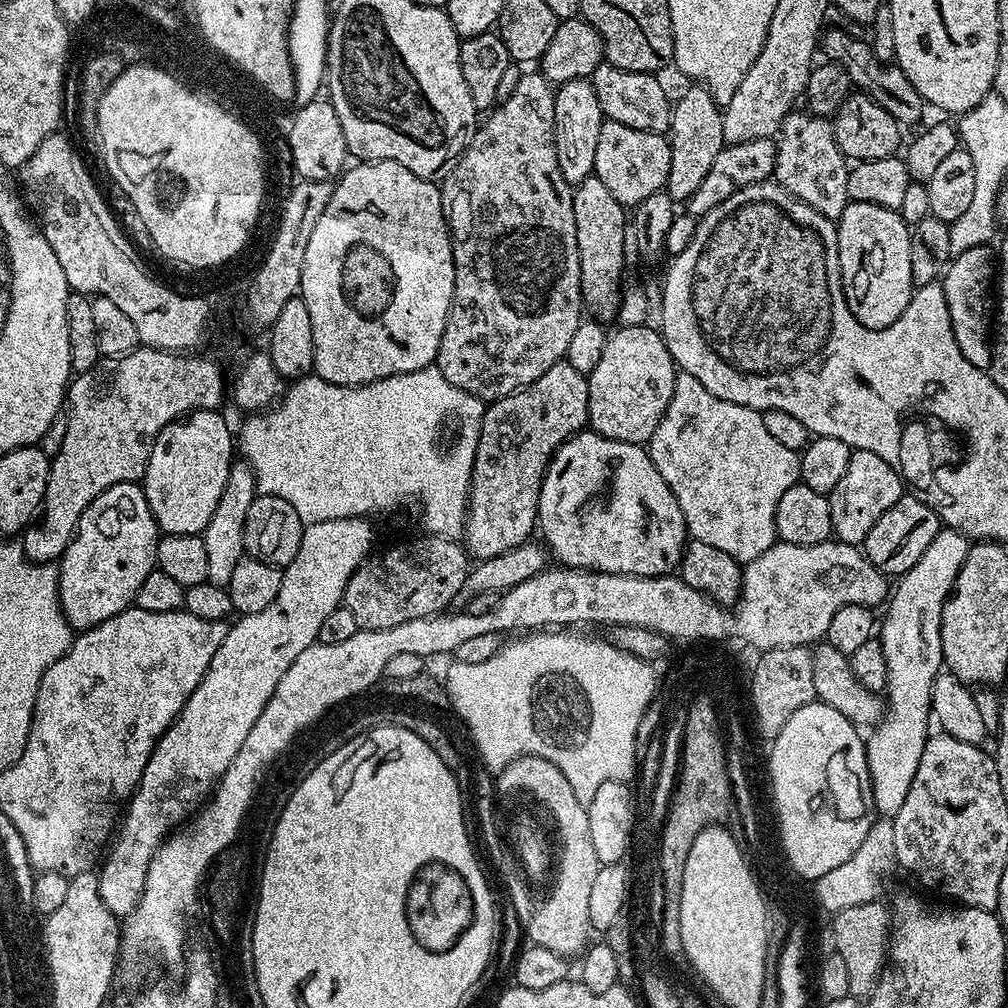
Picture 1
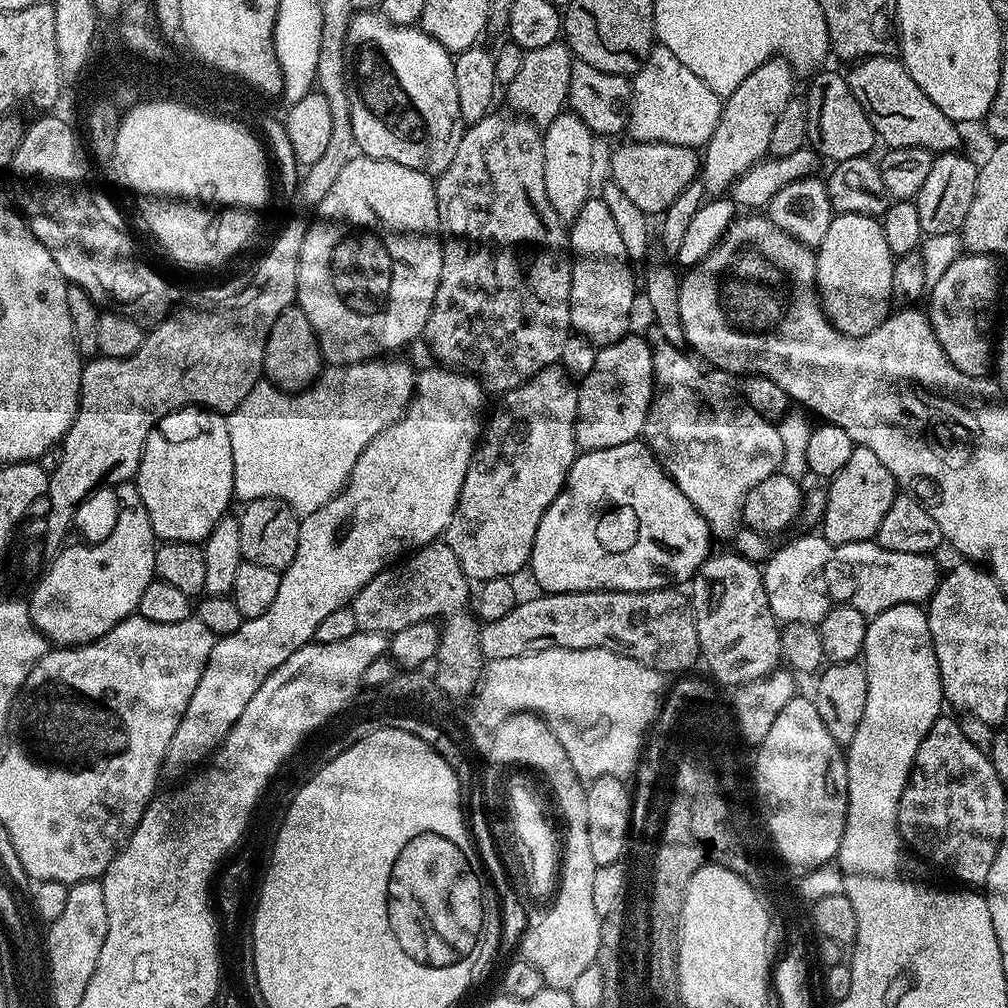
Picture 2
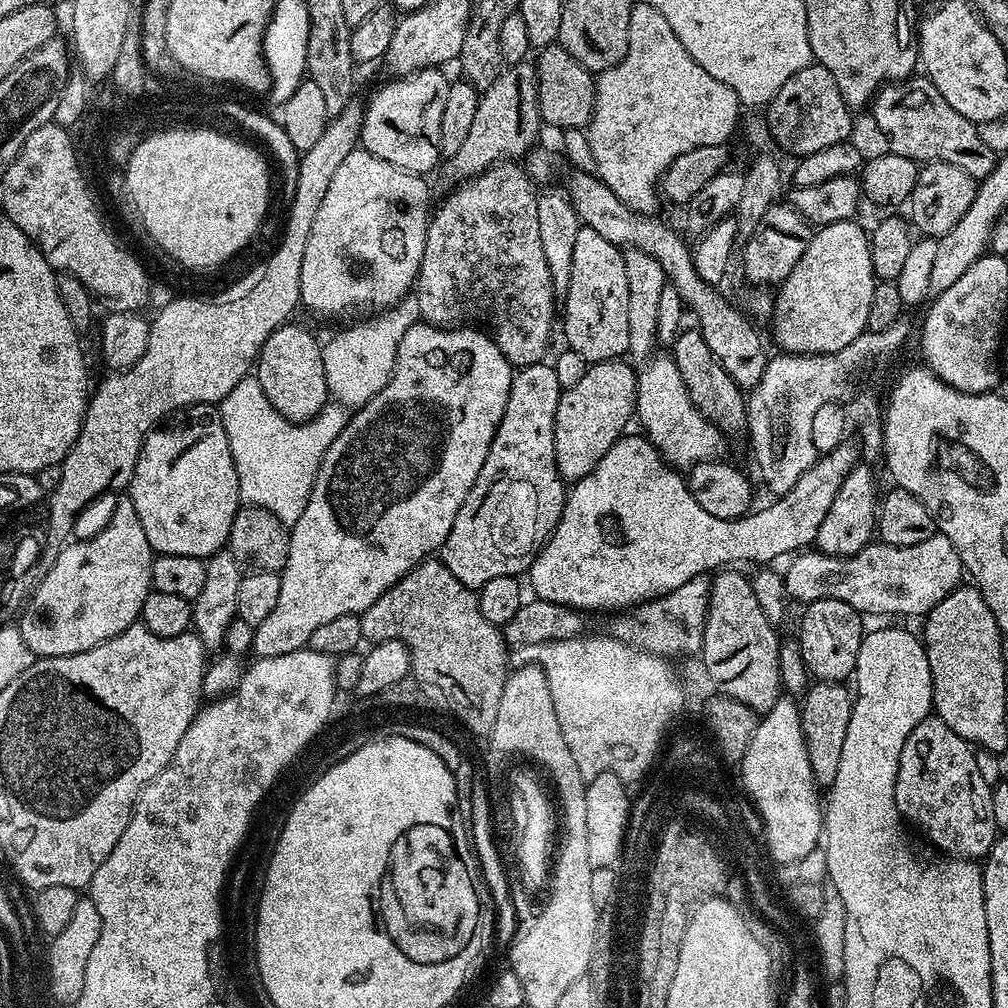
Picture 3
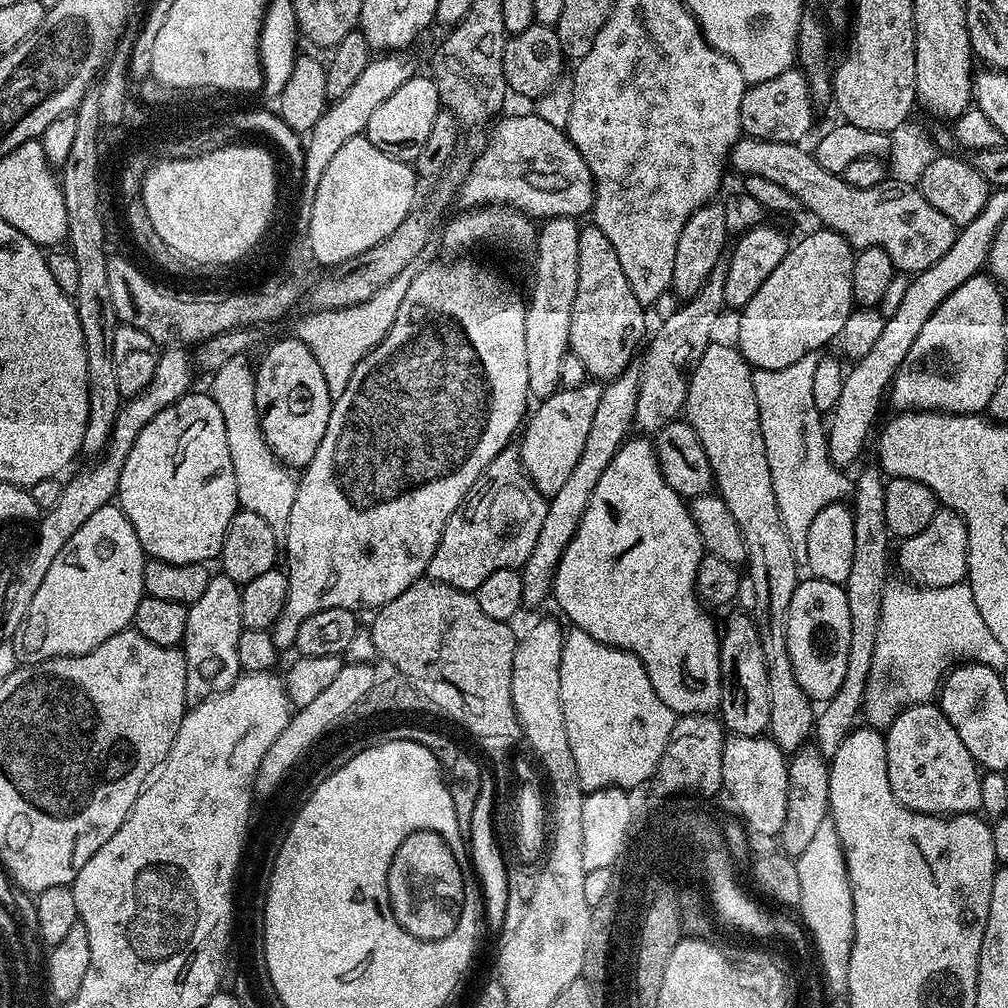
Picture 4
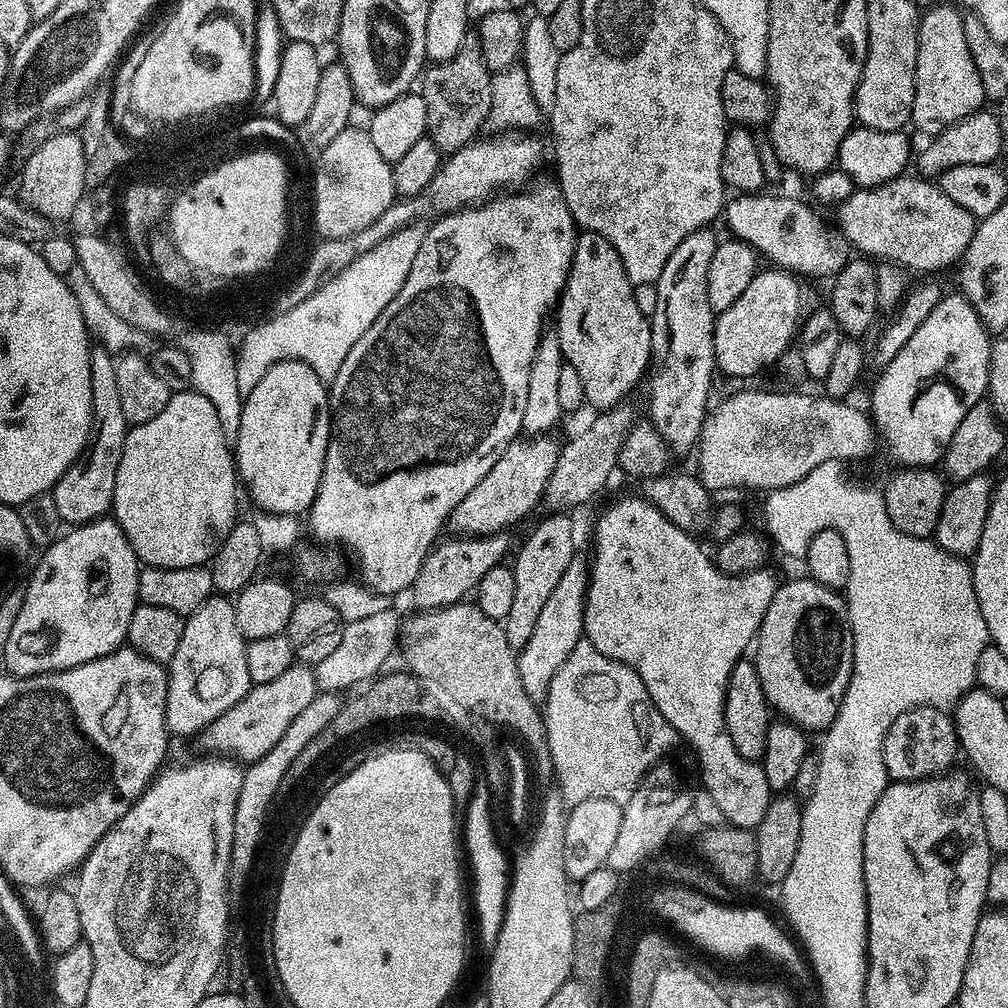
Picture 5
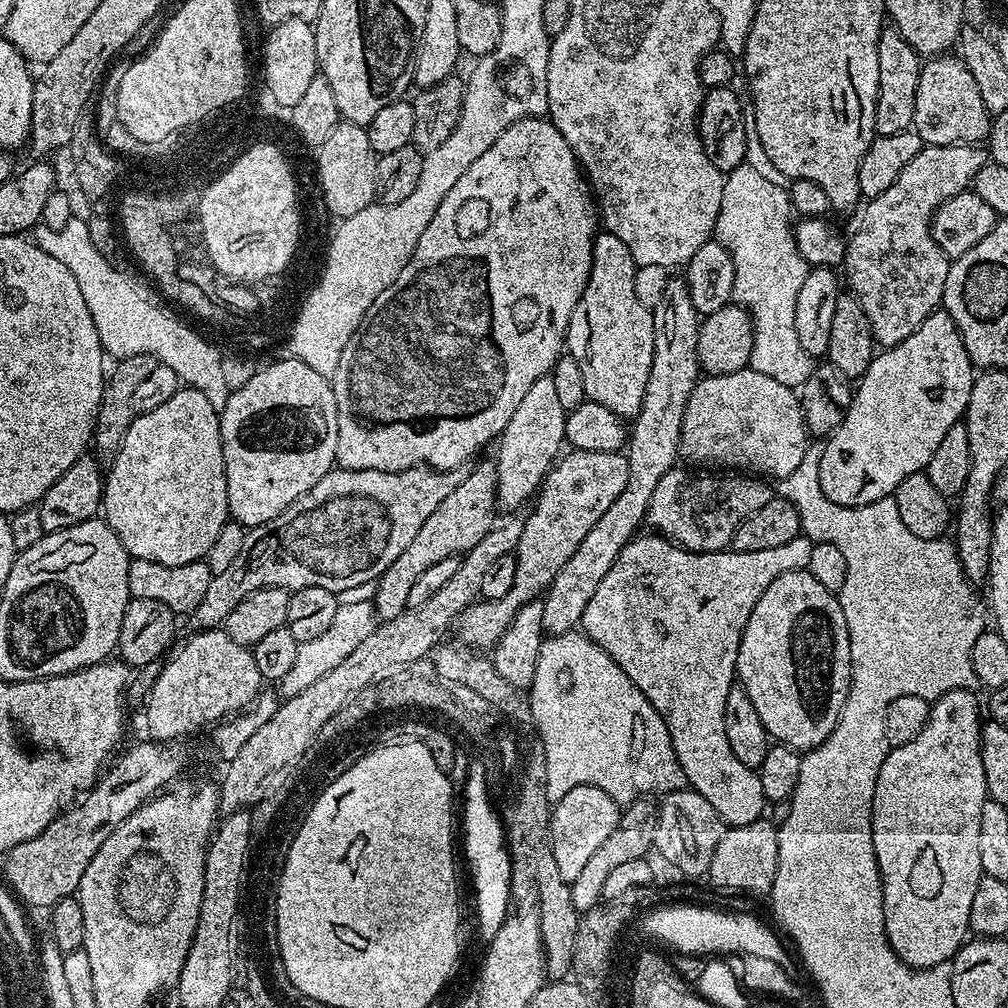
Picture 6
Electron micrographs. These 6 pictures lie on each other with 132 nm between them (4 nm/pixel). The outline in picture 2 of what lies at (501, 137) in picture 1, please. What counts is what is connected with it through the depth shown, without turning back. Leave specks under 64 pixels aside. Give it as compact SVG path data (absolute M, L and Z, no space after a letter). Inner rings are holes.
M493 111L483 116L477 124L465 127L462 138L458 142L458 150L454 150L454 159L446 170L441 172L435 181L436 205L440 219L439 235L442 237L442 278L438 278L438 290L434 294L434 302L430 310L430 318L424 327L423 343L428 343L432 351L433 361L443 367L458 372L466 372L476 377L480 385L489 393L503 394L522 386L538 370L551 368L559 361L562 345L572 332L570 322L570 282L572 281L572 257L568 242L569 229L565 221L550 206L550 198L546 198L546 178L544 177L544 137L541 129L537 128L527 116L513 114L511 111Z

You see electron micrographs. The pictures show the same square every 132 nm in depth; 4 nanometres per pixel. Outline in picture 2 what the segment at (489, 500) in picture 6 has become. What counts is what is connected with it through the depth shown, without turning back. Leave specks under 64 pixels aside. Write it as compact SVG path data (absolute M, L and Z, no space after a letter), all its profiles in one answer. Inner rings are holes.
M629 334L617 344L605 344L597 351L590 374L586 374L586 378L579 381L578 384L578 414L574 426L577 449L586 452L606 450L610 446L622 446L631 440L641 439L646 426L646 414L650 410L650 402L652 401L653 370L652 345L645 337L643 340L640 336Z

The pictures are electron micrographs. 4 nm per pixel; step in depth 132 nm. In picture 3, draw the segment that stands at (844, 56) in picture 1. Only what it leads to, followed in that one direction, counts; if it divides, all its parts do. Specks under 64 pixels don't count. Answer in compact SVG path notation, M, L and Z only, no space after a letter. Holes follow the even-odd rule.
M909 78L903 81L904 93L901 96L899 83L885 84L877 92L875 100L870 105L870 113L872 112L873 118L876 119L877 126L888 135L887 147L891 151L897 152L899 156L905 156L917 162L930 164L946 162L950 166L958 166L958 170L966 170L966 174L970 174L970 178L974 178L978 182L984 181L996 169L998 153L990 150L990 146L986 146L986 142L982 142L976 125L962 114L958 114L954 110L954 106L950 106L950 102L946 102L946 98L942 98L942 94L932 85L931 80L916 79Z

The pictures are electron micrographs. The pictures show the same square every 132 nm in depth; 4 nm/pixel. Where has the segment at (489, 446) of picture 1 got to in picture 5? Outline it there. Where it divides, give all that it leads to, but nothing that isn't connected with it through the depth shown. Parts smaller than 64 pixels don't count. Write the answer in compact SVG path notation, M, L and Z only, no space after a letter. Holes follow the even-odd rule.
M495 532L491 536L457 535L456 540L441 539L422 562L422 570L418 570L418 578L414 578L410 595L420 610L448 608L459 604L467 594L475 593L478 582L483 576L494 570L494 566L505 563L504 555L508 552L508 540L504 532Z

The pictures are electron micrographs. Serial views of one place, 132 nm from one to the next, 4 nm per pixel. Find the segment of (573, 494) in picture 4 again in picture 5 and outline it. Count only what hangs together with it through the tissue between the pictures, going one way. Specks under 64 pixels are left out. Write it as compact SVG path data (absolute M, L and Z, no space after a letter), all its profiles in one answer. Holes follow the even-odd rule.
M549 513L540 521L527 536L519 548L511 570L514 574L513 606L502 621L506 640L513 650L524 648L526 642L534 634L535 623L538 622L540 611L544 603L550 598L551 591L558 586L562 574L576 555L576 540L574 538L574 524L568 514Z

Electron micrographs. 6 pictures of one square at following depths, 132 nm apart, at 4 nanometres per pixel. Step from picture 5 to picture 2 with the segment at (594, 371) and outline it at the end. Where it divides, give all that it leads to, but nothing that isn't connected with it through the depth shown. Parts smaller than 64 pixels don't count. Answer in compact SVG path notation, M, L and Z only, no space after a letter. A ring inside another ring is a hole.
M590 198L578 210L578 218L570 221L568 233L570 255L572 257L572 281L570 282L570 322L572 332L585 336L590 343L597 346L617 344L624 336L629 335L628 323L632 320L632 307L638 300L638 276L632 273L634 263L627 256L621 232L613 221L609 207L601 198Z

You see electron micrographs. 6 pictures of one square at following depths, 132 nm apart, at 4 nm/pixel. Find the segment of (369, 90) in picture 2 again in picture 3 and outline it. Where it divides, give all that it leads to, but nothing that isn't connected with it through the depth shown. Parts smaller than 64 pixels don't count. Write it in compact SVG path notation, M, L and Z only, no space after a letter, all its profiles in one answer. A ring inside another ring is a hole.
M439 67L421 68L403 78L392 78L396 80L373 94L372 101L364 108L360 131L363 151L417 174L428 174L441 163L442 110L450 80L440 72L443 71Z

